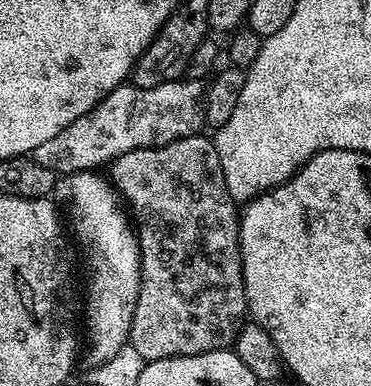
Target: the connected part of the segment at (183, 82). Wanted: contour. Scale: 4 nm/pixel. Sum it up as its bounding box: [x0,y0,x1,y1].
[32,79,206,174]

